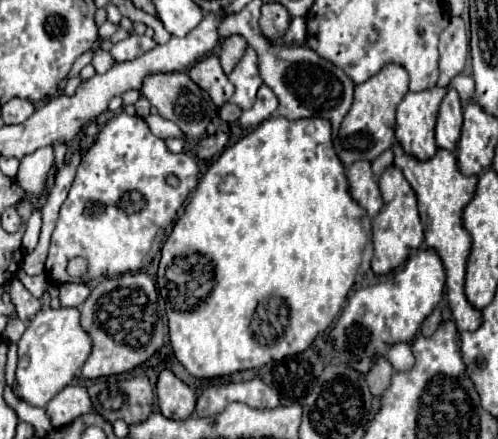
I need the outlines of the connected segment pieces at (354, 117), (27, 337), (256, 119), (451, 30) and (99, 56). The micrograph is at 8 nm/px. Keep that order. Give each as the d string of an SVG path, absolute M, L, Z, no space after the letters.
M387 64L379 74L355 86L353 106L341 122L337 142L333 142L333 148L345 166L355 164L359 160L373 162L381 152L389 150L395 144L395 108L407 92L409 76L405 68L397 64Z
M45 308L27 324L27 330L17 342L19 346L19 366L13 386L13 394L31 406L43 408L59 390L63 390L75 372L83 366L91 352L91 340L87 332L79 326L77 308Z
M263 84L263 86L259 88L259 94L257 94L255 104L241 114L239 122L241 122L243 126L257 126L257 124L261 124L263 120L267 120L269 116L273 116L275 110L277 110L277 96L273 94L271 88L267 88L267 86Z
M451 18L449 26L443 30L441 34L441 42L439 42L439 86L447 88L449 82L463 72L465 62L467 62L467 54L469 54L469 36L467 36L467 28L463 24L461 18Z
M99 48L94 52L91 63L93 64L96 73L103 74L109 70L116 62L113 60L110 52Z

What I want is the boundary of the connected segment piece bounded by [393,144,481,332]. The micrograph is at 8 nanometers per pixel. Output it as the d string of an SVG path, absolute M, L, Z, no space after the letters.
M399 144L393 146L395 152L395 166L399 170L403 170L407 182L411 184L411 188L417 194L417 206L419 206L419 216L425 228L425 242L423 242L423 250L431 248L437 252L437 256L441 258L443 266L445 266L445 274L447 274L447 298L449 298L449 306L453 310L455 316L455 324L459 328L459 332L463 330L475 330L475 326L479 326L479 310L475 310L463 292L463 282L465 282L465 264L467 264L467 256L471 250L471 236L467 234L467 230L461 224L461 212L463 208L469 204L469 200L475 194L475 186L477 186L477 176L469 176L465 178L459 172L457 166L457 158L453 152L439 148L437 154L431 160L417 160L407 156Z

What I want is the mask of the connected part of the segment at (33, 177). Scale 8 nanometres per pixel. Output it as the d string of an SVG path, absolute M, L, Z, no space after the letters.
M51 146L39 148L33 154L27 154L21 158L17 180L27 192L37 196L35 210L41 210L47 202L45 190L47 190L47 176L49 176L51 164L53 164L53 148Z

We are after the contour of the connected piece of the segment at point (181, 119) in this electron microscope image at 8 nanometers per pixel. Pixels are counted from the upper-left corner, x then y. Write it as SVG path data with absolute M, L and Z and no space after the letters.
M171 72L171 74L153 74L147 76L143 82L143 96L157 108L159 116L165 120L175 122L187 136L201 138L205 136L207 126L195 126L195 116L215 116L217 108L207 92L203 92L203 104L201 104L201 88L189 78L187 72Z

